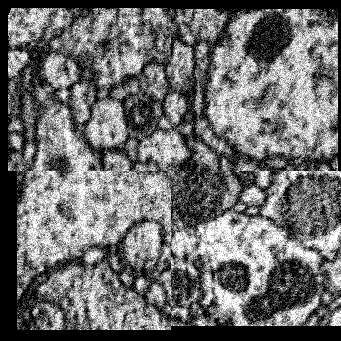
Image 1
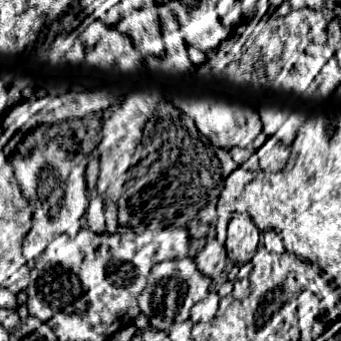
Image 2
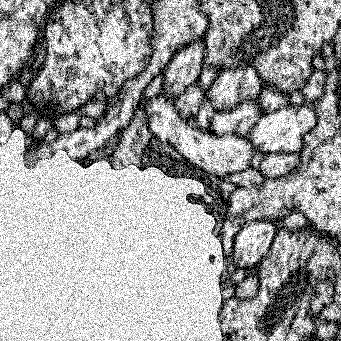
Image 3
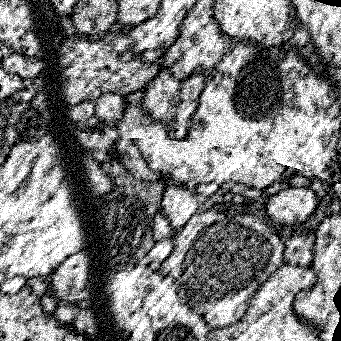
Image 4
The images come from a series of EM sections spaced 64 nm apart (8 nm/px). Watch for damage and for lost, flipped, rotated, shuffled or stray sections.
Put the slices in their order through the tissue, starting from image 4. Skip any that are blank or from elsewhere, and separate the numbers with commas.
4, 1, 2, 3

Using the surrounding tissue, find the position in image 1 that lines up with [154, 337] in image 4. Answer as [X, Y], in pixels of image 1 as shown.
[270, 269]

